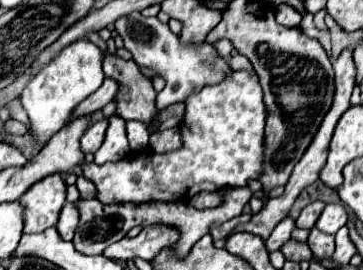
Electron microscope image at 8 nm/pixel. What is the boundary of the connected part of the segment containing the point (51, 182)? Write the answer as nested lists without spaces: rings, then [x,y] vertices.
[[[60,173],[48,175],[44,179],[40,179],[34,187],[30,187],[22,197],[20,197],[22,205],[26,207],[24,213],[24,233],[40,233],[42,229],[48,229],[52,225],[56,225],[58,215],[66,203],[66,181]]]

